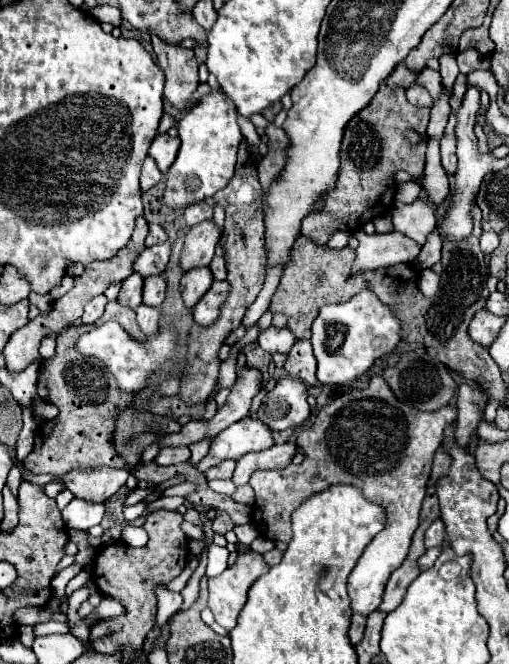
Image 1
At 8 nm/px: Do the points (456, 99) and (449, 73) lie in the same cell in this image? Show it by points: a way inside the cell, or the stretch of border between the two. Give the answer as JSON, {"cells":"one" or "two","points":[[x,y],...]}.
{"cells":"two","points":[[449,97],[453,93],[454,83],[456,81],[457,76],[460,73]]}

